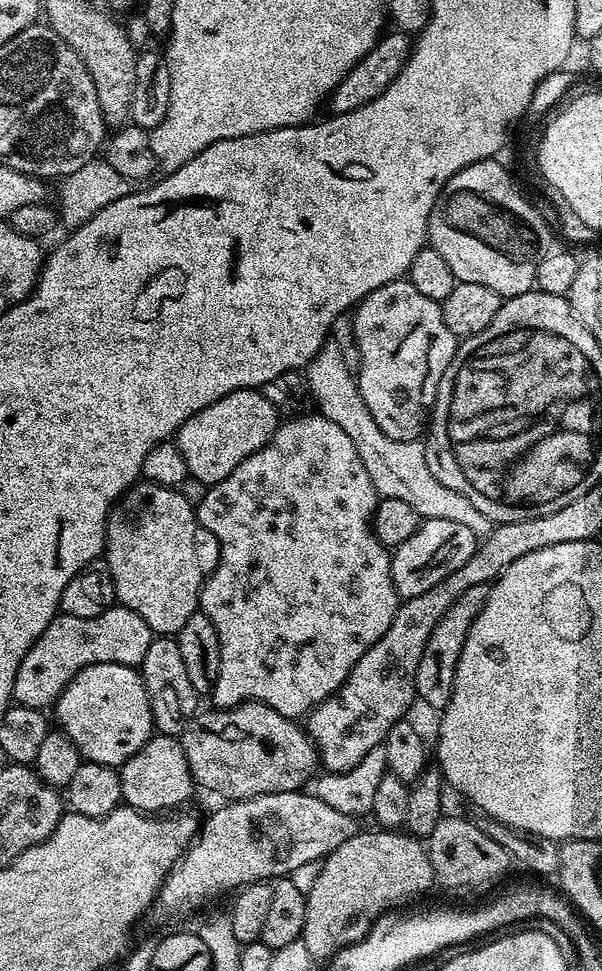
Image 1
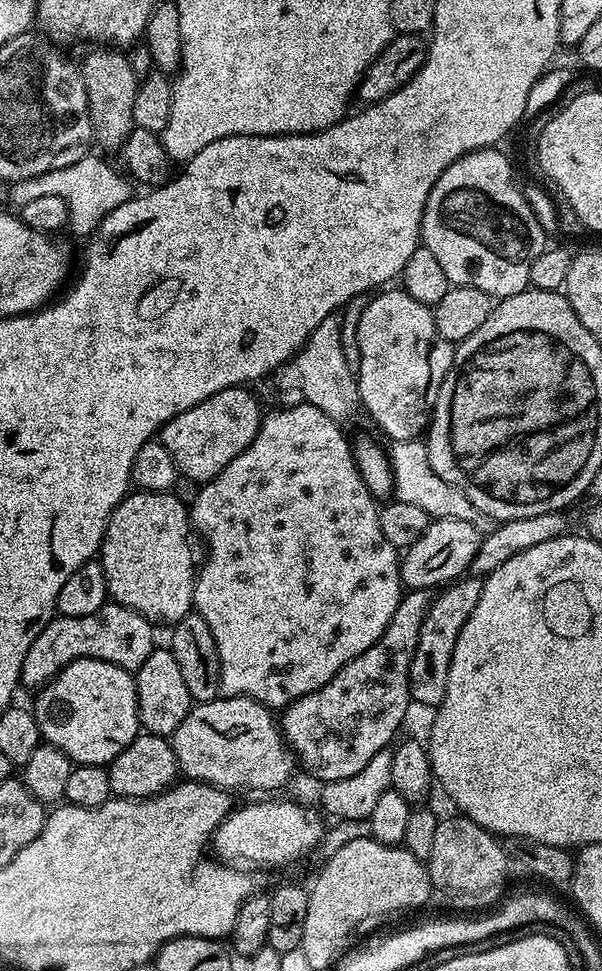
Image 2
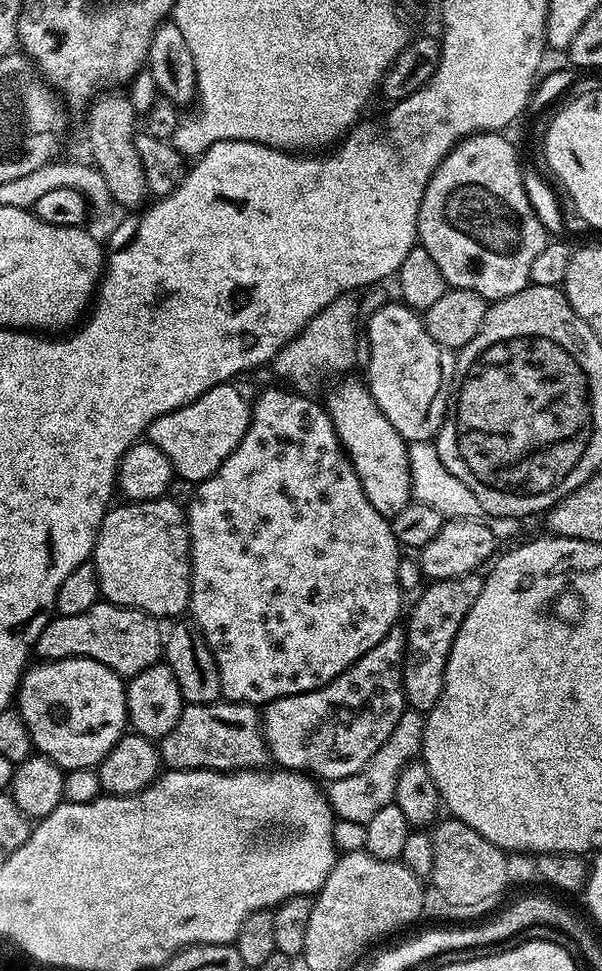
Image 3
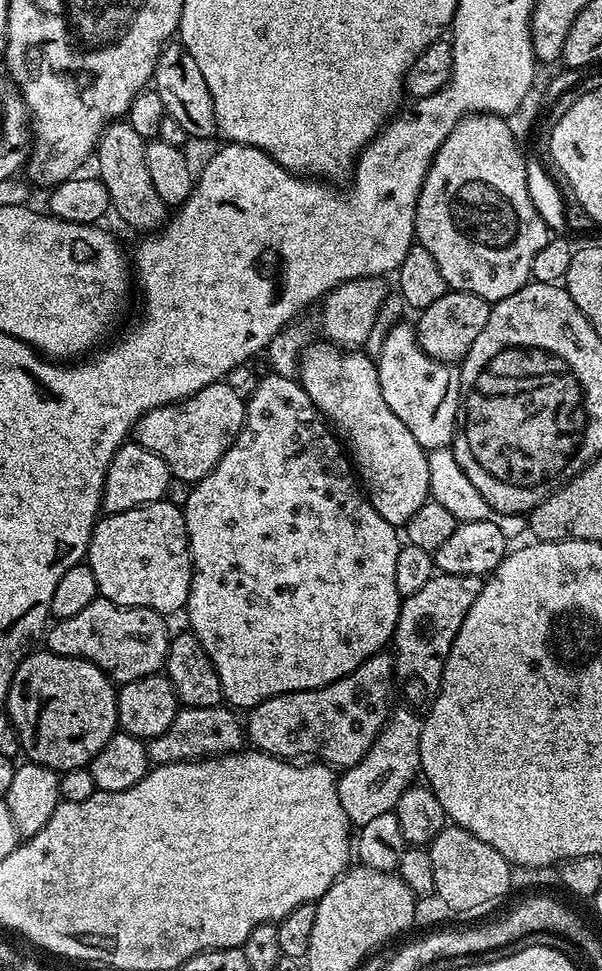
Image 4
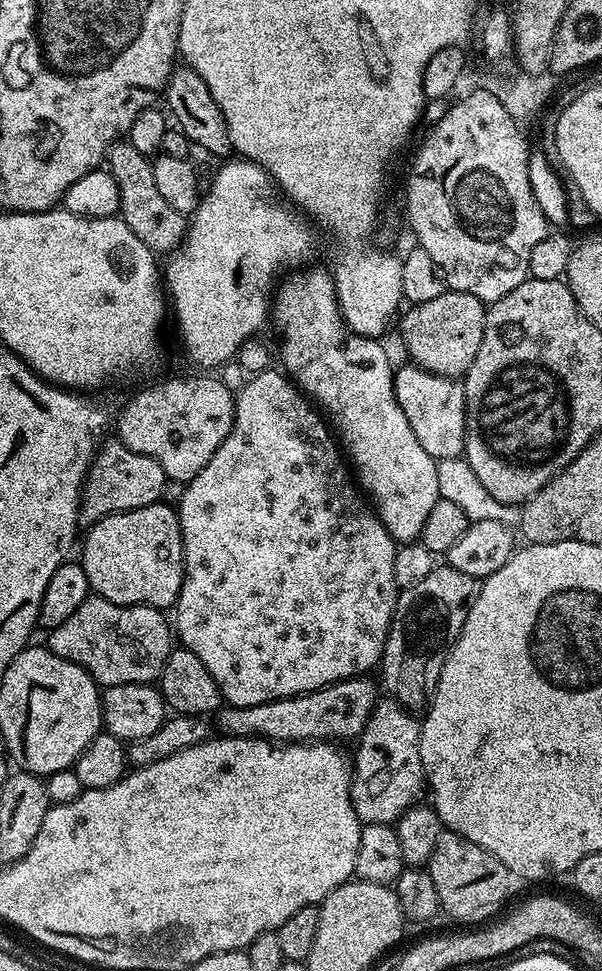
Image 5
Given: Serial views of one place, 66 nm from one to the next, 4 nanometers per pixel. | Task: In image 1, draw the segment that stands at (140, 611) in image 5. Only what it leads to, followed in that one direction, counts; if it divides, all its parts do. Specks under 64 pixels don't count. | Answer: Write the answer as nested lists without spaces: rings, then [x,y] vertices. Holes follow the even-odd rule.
[[[113,606],[98,614],[98,618],[74,618],[57,614],[36,639],[34,646],[22,658],[18,674],[14,678],[12,698],[16,704],[27,708],[47,709],[64,687],[87,664],[125,664],[136,668],[146,658],[154,633],[134,610]]]

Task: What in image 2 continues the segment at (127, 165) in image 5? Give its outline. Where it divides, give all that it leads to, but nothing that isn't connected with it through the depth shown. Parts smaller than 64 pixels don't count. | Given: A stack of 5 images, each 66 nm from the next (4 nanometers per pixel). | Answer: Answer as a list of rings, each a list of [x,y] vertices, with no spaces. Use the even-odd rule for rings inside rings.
[[[92,46],[89,48],[92,49],[84,56],[82,75],[88,95],[92,135],[97,145],[120,150],[123,149],[126,138],[135,125],[134,102],[138,79],[131,69],[129,57],[119,47]]]

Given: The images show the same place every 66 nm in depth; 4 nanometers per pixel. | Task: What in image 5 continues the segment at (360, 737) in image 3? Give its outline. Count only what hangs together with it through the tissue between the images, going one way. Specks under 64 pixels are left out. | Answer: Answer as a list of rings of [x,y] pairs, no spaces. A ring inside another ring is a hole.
[[[367,675],[351,676],[349,680],[343,680],[337,684],[331,684],[325,688],[319,688],[313,692],[307,692],[301,696],[287,696],[274,702],[262,702],[262,706],[250,706],[249,708],[221,707],[215,713],[214,724],[220,727],[221,733],[230,736],[258,736],[273,742],[344,742],[340,740],[355,741],[359,738],[366,726],[370,714],[374,710],[378,699],[378,684]]]

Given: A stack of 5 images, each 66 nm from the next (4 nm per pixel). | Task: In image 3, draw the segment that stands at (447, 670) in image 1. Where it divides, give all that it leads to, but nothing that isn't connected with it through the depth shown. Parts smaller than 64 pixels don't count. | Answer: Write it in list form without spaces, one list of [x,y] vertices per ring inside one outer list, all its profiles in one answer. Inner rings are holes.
[[[480,574],[434,580],[417,598],[406,623],[408,652],[404,656],[404,698],[409,709],[426,714],[438,702],[454,638],[466,614],[470,614],[470,606],[474,606],[478,594],[482,594],[483,585],[484,576]]]

